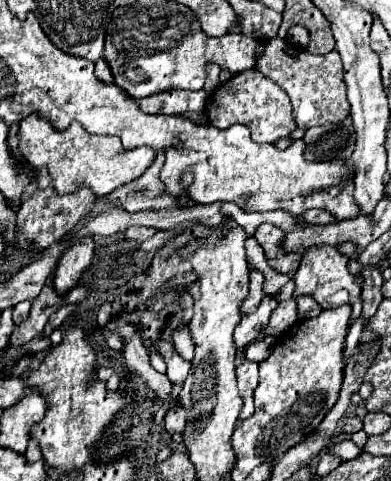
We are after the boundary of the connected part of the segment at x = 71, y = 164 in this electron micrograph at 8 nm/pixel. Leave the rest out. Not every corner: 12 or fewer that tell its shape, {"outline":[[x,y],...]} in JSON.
{"outline":[[31,113],[21,155],[47,167],[59,195],[99,197],[141,177],[151,149],[79,123],[57,131]]}

